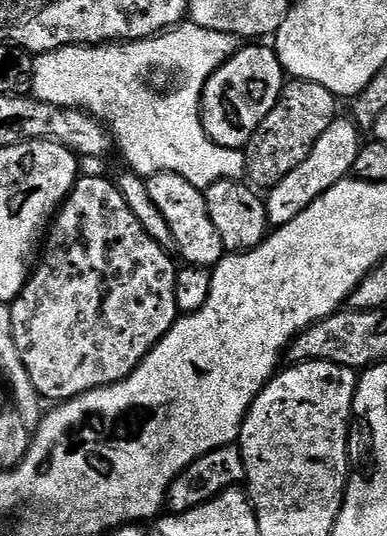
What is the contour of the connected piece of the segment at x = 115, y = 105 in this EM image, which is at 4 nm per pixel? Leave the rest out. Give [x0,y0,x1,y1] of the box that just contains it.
[31,22,247,190]

